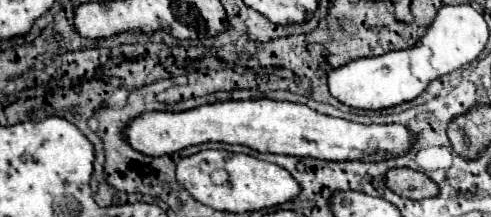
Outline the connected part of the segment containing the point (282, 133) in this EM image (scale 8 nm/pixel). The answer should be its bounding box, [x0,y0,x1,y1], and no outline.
[122,97,410,161]

